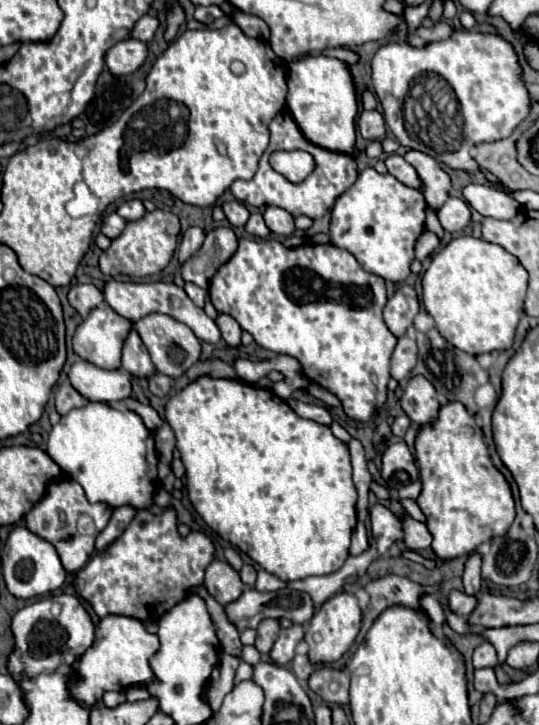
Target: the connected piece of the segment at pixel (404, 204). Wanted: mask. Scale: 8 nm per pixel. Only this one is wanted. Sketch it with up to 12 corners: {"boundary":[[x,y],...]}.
{"boundary":[[364,169],[330,219],[330,243],[402,283],[426,201]]}

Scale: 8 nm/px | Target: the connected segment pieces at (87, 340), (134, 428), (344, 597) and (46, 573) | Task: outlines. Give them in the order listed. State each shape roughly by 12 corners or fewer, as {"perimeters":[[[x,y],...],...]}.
{"perimeters":[[[108,303],[76,327],[72,349],[100,369],[120,369],[132,321]],[[88,403],[50,431],[50,457],[90,503],[154,503],[154,433]],[[352,593],[328,599],[304,641],[312,663],[338,661],[362,623]],[[16,527],[2,549],[2,577],[16,599],[62,587],[56,549]]]}

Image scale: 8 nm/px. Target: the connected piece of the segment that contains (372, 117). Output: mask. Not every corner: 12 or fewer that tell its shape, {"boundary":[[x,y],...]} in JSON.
{"boundary":[[362,111],[358,129],[364,139],[382,141],[384,117],[378,111]]}

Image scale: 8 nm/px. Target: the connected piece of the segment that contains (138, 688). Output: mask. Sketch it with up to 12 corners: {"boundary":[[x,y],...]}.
{"boundary":[[142,685],[126,689],[128,701],[150,699],[150,693]]}

